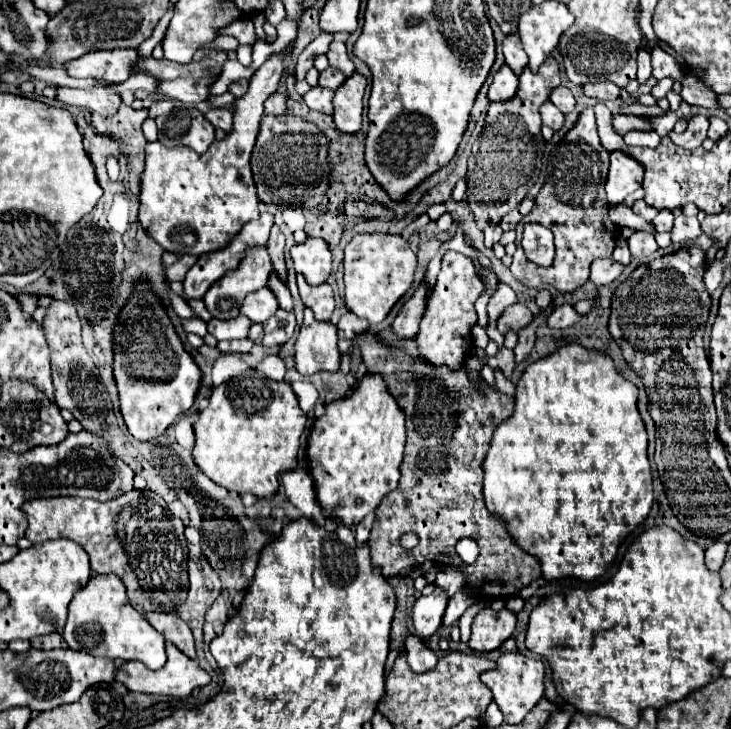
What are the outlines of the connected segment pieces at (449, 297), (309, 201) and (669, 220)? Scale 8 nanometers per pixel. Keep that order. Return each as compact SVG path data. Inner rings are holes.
M446 251L442 257L442 269L438 273L436 285L430 293L426 313L416 335L420 355L434 365L448 365L450 369L460 369L466 355L472 351L470 329L476 323L474 301L484 291L480 277L476 275L474 261L458 251Z
M292 115L264 117L250 159L260 201L300 209L318 205L326 197L328 189L326 151L328 143L316 125Z
M660 209L652 223L654 223L656 231L670 231L672 223L674 223L674 213L670 209Z

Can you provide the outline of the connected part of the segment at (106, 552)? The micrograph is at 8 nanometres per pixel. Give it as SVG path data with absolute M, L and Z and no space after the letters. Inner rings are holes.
M144 489L130 491L118 499L100 502L80 497L52 497L52 499L32 499L24 503L24 511L28 515L26 537L32 543L42 543L48 539L66 537L76 541L88 555L90 567L94 573L114 573L118 575L126 589L132 607L140 613L148 611L176 611L180 603L184 603L188 593L188 545L184 537L184 523L168 509L166 501Z

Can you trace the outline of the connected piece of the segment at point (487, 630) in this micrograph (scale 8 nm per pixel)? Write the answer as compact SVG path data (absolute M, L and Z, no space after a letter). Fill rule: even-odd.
M490 605L484 607L472 621L472 637L470 649L484 653L498 649L508 637L512 637L516 627L516 615L510 609L494 611Z

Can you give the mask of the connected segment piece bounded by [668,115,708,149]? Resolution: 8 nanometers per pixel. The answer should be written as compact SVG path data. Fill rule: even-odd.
M692 115L690 121L688 121L688 129L684 133L677 134L671 131L668 136L678 147L696 149L706 139L706 131L708 131L708 117L704 117L704 115Z

